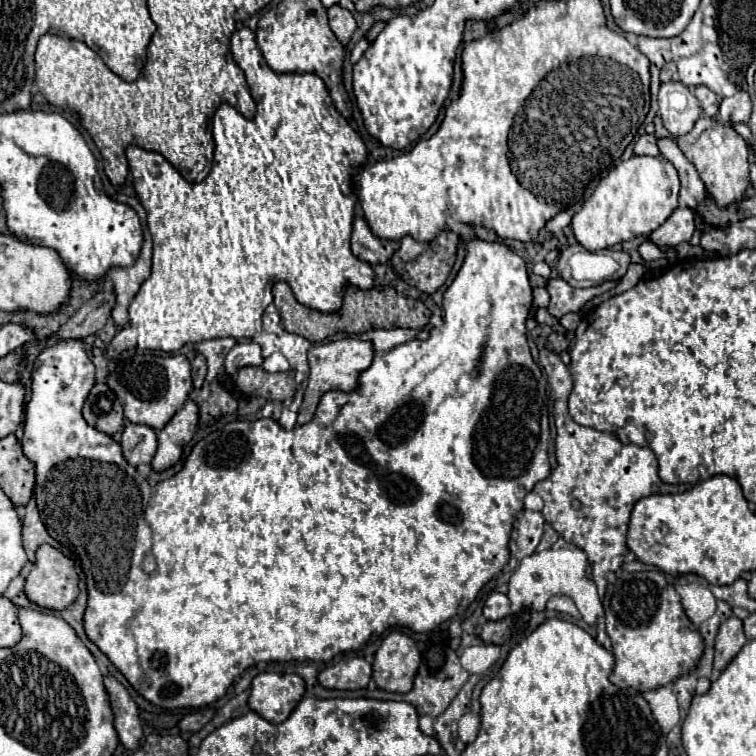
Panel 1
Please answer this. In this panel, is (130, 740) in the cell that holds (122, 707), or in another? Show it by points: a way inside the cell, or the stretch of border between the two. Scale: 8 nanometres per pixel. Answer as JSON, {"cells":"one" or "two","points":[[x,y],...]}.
{"cells":"one","points":[[124,733]]}

